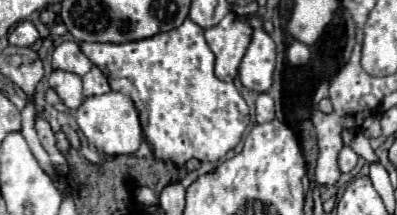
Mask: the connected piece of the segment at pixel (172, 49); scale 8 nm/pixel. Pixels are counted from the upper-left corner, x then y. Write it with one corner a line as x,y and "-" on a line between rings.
186,18
182,26
170,32
154,34
154,38
142,38
138,42
126,44
82,42
80,48
88,60
106,74
112,90
122,92
134,100
136,108
140,110
142,134
152,146
156,158
170,160
178,166
190,158
200,162
216,162
240,144
242,134
250,122
248,106
234,84
226,84
214,76
214,54
204,40
204,30
190,18

